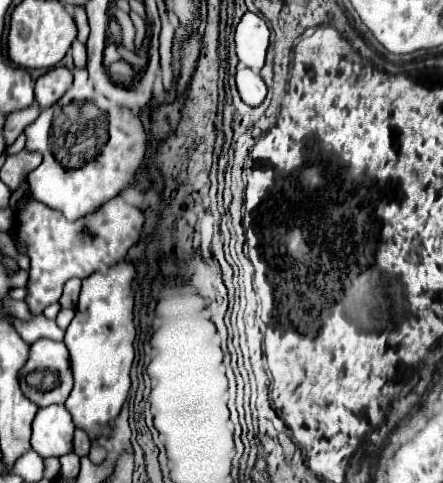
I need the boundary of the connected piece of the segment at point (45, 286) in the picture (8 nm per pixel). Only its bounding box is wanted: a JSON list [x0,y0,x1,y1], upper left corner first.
[17,197,145,315]

